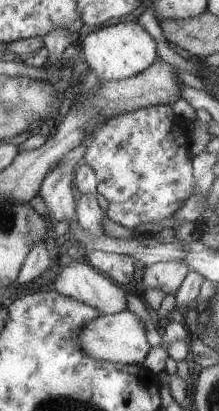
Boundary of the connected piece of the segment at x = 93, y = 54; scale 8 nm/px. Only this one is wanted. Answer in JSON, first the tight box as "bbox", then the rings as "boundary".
{"bbox":[83,21,158,81],"boundary":[[[120,21],[87,34],[83,40],[84,61],[102,80],[121,81],[143,73],[158,59],[158,41],[138,22]]]}

